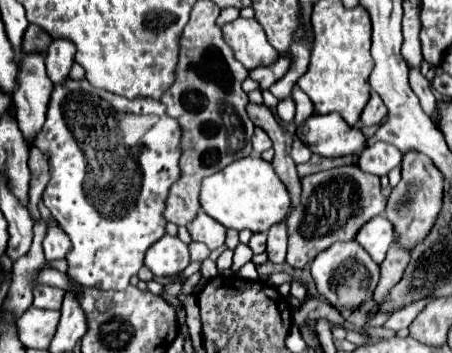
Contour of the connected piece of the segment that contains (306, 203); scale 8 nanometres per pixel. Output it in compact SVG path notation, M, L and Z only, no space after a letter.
M357 165L335 167L307 175L303 183L303 201L295 207L287 219L289 227L289 247L287 263L295 269L311 263L321 251L337 241L351 241L355 233L371 219L383 213L387 199L381 193L379 177L363 173Z

